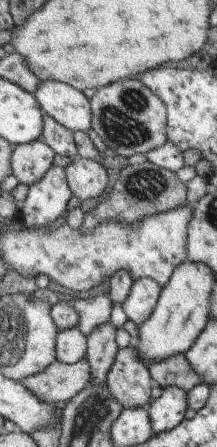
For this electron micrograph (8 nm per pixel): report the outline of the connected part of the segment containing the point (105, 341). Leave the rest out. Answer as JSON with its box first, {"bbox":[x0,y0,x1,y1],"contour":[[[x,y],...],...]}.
{"bbox":[86,322,119,384],"contour":[[[105,322],[97,330],[93,330],[88,336],[88,355],[86,358],[91,362],[94,369],[92,384],[105,384],[108,382],[108,374],[111,372],[119,352],[119,346],[115,342],[113,324]]]}

